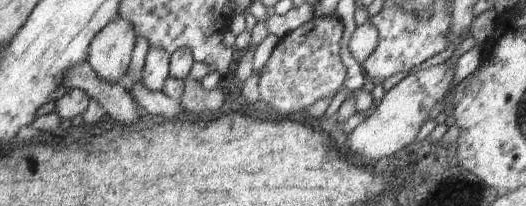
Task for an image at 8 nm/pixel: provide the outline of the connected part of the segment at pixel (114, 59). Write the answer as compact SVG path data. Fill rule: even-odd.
M118 17L94 37L86 62L100 80L119 84L128 72L136 38L132 25Z

